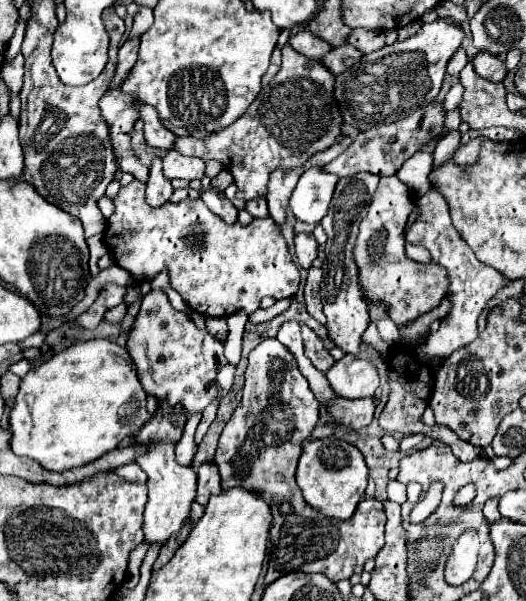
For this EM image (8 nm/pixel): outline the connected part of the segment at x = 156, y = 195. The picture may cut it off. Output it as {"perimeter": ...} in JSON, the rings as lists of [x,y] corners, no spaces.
{"perimeter":[[[157,157],[157,159],[153,159],[153,165],[151,165],[151,175],[149,175],[149,181],[147,181],[147,197],[145,197],[145,201],[151,207],[161,207],[161,205],[165,205],[169,201],[171,195],[173,195],[171,181],[165,179],[163,169],[161,169],[161,157]]]}

